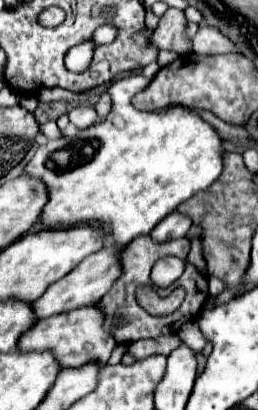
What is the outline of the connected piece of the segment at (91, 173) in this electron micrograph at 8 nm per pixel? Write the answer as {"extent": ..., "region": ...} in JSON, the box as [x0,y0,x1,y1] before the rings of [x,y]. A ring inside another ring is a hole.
{"extent":[24,75,222,246],"region":[[[143,75],[131,76],[114,82],[108,88],[112,110],[106,120],[80,130],[76,138],[50,140],[44,148],[38,148],[34,158],[24,168],[24,174],[44,182],[48,190],[48,202],[42,208],[40,224],[46,228],[70,228],[76,224],[100,224],[106,228],[118,246],[126,246],[136,236],[150,234],[152,228],[166,218],[176,206],[200,190],[206,190],[222,172],[222,142],[218,134],[196,114],[180,110],[180,106],[166,110],[164,114],[142,112],[132,106],[131,99],[145,89],[150,80]]]}

